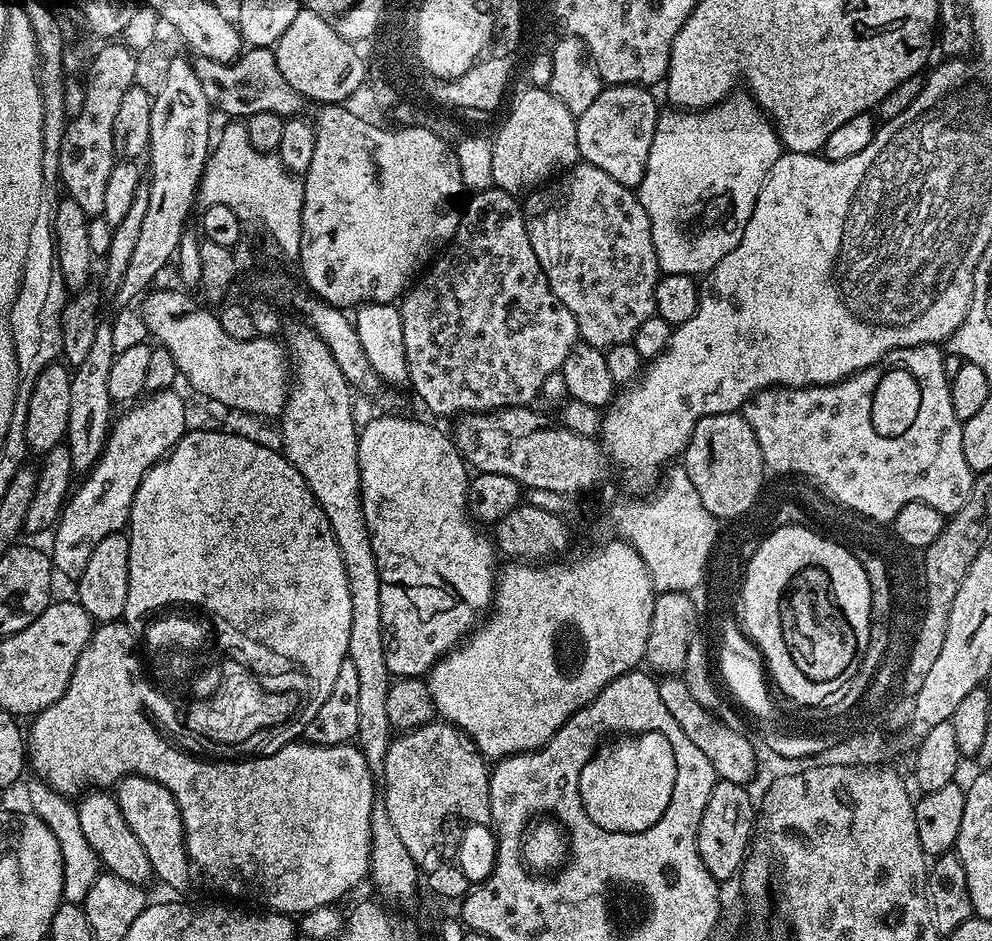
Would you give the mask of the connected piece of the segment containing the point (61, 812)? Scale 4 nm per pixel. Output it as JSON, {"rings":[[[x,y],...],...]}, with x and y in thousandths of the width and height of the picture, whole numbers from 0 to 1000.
{"rings":[[[32,827],[28,833],[28,850],[31,862],[58,891],[60,902],[63,903],[63,946],[65,947],[65,956],[71,961],[84,962],[89,956],[89,947],[91,942],[95,942],[97,932],[102,930],[103,919],[101,913],[91,901],[91,895],[87,893],[87,886],[83,886],[83,874],[79,874],[77,864],[77,854],[68,846],[56,842],[48,833],[39,827]]]}

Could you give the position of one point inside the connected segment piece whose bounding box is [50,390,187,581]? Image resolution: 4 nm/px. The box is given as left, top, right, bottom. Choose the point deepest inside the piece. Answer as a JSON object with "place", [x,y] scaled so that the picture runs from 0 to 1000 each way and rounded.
{"place":[143,462]}

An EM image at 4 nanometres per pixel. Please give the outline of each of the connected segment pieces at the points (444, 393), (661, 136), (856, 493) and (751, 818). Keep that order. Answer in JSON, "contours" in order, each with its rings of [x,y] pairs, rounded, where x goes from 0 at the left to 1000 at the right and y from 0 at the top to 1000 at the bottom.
{"contours":[[[[499,198],[484,201],[475,211],[472,218],[467,218],[462,244],[447,267],[439,273],[434,284],[407,310],[401,323],[405,334],[405,363],[409,363],[411,408],[438,441],[456,442],[455,444],[470,438],[500,438],[503,434],[527,434],[535,430],[536,424],[540,425],[545,420],[544,411],[549,403],[565,394],[567,385],[571,385],[571,376],[575,376],[577,369],[585,361],[579,334],[575,334],[575,329],[571,329],[571,325],[563,321],[558,308],[554,308],[554,300],[542,278],[542,270],[538,270],[538,261],[534,261],[534,249],[530,244],[525,214],[519,207]]],[[[749,101],[734,102],[719,115],[673,117],[677,119],[666,118],[662,122],[659,151],[655,151],[651,185],[643,207],[655,232],[655,249],[659,253],[666,290],[692,291],[699,295],[713,291],[740,266],[740,261],[744,261],[744,257],[748,257],[764,202],[768,202],[776,176],[784,172],[788,160],[786,143],[777,126],[771,123],[757,101]]],[[[942,366],[906,370],[890,378],[884,387],[862,395],[860,400],[855,400],[843,408],[823,408],[819,412],[766,412],[753,422],[754,429],[752,425],[748,441],[756,451],[756,457],[760,457],[760,465],[764,468],[764,474],[768,478],[768,487],[774,486],[781,497],[805,497],[807,501],[819,503],[824,510],[831,510],[831,514],[835,514],[835,519],[839,519],[839,523],[843,523],[847,531],[855,531],[855,536],[859,536],[862,541],[867,540],[879,548],[895,549],[900,545],[905,546],[905,542],[909,542],[913,533],[933,533],[933,538],[942,538],[942,542],[959,546],[970,542],[974,529],[978,529],[982,503],[974,491],[974,482],[970,482],[972,453],[966,440],[962,440],[962,427],[958,427],[958,402],[952,392],[953,375],[948,373],[949,371]]],[[[723,828],[722,834],[716,840],[716,849],[712,851],[712,861],[708,861],[708,874],[704,874],[704,886],[702,887],[704,908],[708,912],[712,925],[716,925],[716,929],[723,937],[731,937],[730,935],[736,934],[741,927],[743,930],[749,923],[752,911],[756,905],[754,896],[758,893],[758,884],[760,888],[760,881],[763,876],[764,859],[756,848],[756,844],[753,843],[751,834]]]]}

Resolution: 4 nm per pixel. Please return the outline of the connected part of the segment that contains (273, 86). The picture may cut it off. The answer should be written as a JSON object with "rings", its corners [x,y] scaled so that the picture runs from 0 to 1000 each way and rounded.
{"rings":[[[251,50],[249,53],[243,54],[241,64],[236,64],[232,68],[216,66],[203,58],[195,58],[193,70],[196,72],[196,79],[200,79],[200,87],[204,87],[204,96],[207,97],[208,104],[214,111],[215,116],[219,120],[227,119],[227,124],[249,125],[256,121],[275,119],[281,123],[293,125],[303,118],[302,114],[307,114],[306,103],[300,100],[300,96],[296,96],[292,91],[292,87],[288,87],[288,83],[284,83],[284,74],[280,74],[278,57],[274,51]]]}

